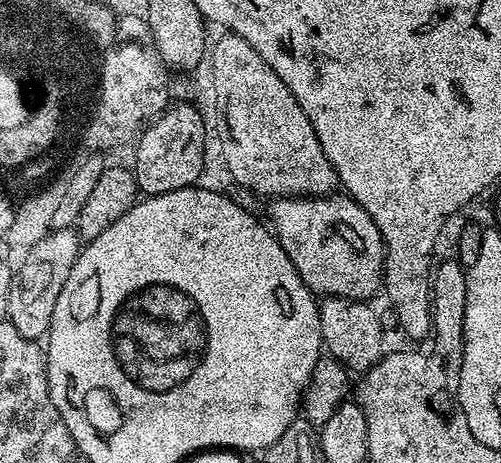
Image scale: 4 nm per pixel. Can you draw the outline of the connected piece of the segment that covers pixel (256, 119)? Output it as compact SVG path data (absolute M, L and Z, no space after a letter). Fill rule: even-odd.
M225 32L210 45L212 81L210 88L219 92L224 111L228 161L232 172L244 185L252 185L257 198L326 197L337 192L340 180L335 167L326 159L306 111L294 99L290 87L274 75L270 63L238 35Z

